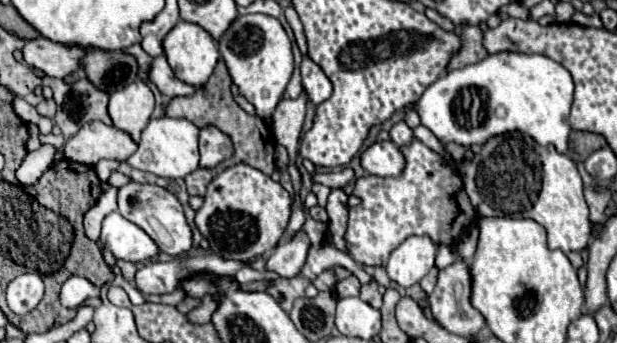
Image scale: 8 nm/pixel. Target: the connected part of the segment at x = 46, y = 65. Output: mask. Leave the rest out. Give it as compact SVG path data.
M37 37L27 41L23 47L23 59L27 65L41 69L49 77L67 77L83 67L79 67L79 59L89 51L81 45L61 45L49 41L45 37Z

